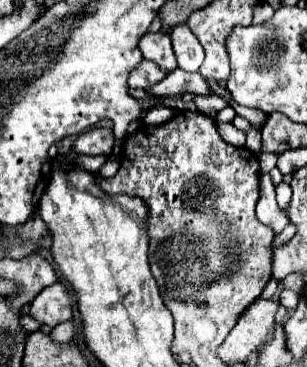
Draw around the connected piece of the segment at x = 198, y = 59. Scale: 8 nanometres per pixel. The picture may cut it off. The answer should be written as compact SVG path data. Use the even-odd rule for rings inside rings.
M182 23L170 31L170 37L178 59L178 67L184 71L198 71L204 61L204 51L196 35L190 31L190 27Z

